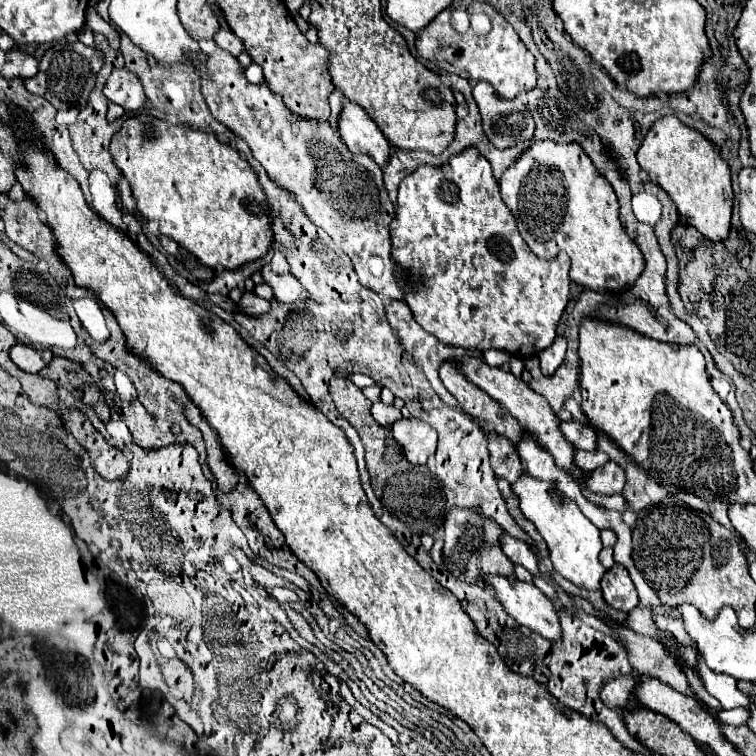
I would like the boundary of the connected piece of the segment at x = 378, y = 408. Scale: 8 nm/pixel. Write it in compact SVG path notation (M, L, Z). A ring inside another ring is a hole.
M376 402L376 404L372 404L372 416L380 426L390 428L402 414L400 414L400 410L396 406L388 406L384 402Z

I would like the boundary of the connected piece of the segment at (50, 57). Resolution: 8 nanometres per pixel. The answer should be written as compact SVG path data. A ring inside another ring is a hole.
M60 42L42 56L38 74L26 80L24 84L28 92L46 98L56 110L70 110L70 108L82 110L86 106L90 90L96 84L96 74L100 72L102 62L104 62L104 54L96 48L90 48L82 42L74 42L74 44Z

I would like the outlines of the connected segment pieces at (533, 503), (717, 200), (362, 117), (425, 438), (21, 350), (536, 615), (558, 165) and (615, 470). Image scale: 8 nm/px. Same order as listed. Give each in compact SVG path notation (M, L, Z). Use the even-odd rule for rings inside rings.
M524 474L516 484L512 484L512 490L520 498L522 514L536 526L536 530L540 532L540 536L544 538L544 542L546 542L546 546L550 550L550 560L554 564L554 570L560 572L566 580L574 582L580 588L600 590L602 588L600 580L606 574L606 568L598 560L598 554L602 550L600 532L580 512L580 508L574 502L570 502L562 492L560 492L560 496L564 498L564 502L562 504L552 502L550 494L548 494L552 488L554 488L554 484L536 480L536 478L528 476L528 474Z
M664 116L652 124L636 152L636 158L648 178L668 192L680 216L702 236L712 242L722 242L726 236L730 236L734 202L730 170L714 150L712 142L706 140L698 130L682 124L676 116Z
M350 100L344 102L340 116L340 134L354 156L368 154L374 158L374 162L378 162L380 168L386 168L390 160L390 142L370 120L370 116Z
M400 418L392 426L394 438L404 446L404 454L412 464L426 464L426 460L436 452L436 432L430 428L430 424L418 420L418 418ZM400 430L400 434L398 434Z
M16 344L10 350L10 360L24 372L40 372L50 360L52 360L52 352L50 350L36 350L30 348L26 344Z
M490 576L488 582L492 586L494 598L502 602L504 610L510 612L510 616L514 616L518 624L528 626L550 642L562 640L558 612L552 600L544 596L534 584L520 580L512 584L504 576Z
M552 140L536 142L502 174L498 184L502 200L514 214L518 222L518 232L522 234L530 250L546 260L554 258L558 252L566 252L572 262L570 278L576 284L582 284L596 292L618 292L634 284L636 278L642 274L646 260L634 240L630 240L618 218L620 206L614 190L610 188L610 182L594 168L594 164L590 164L590 158L582 152L582 146L574 142L558 144Z
M608 462L602 468L596 468L594 472L590 472L586 476L586 484L596 494L606 494L606 496L620 494L622 488L626 486L626 474L618 464Z

